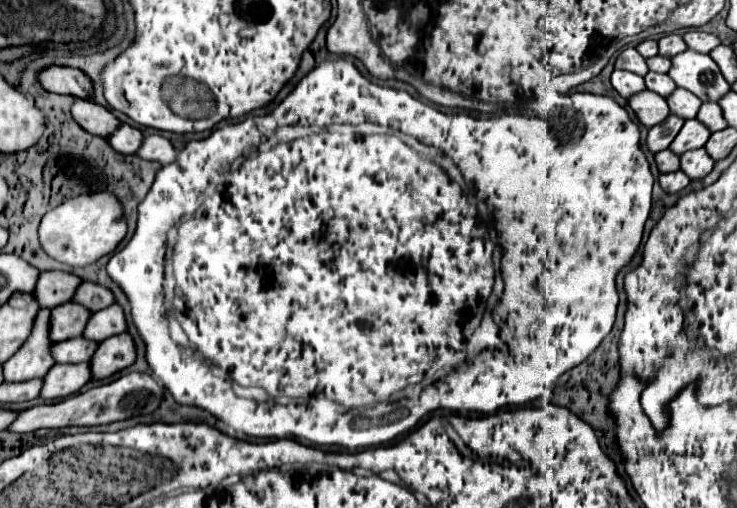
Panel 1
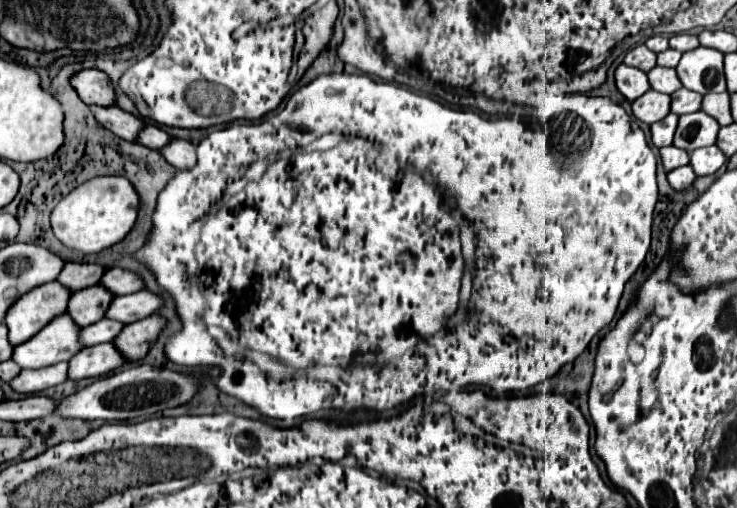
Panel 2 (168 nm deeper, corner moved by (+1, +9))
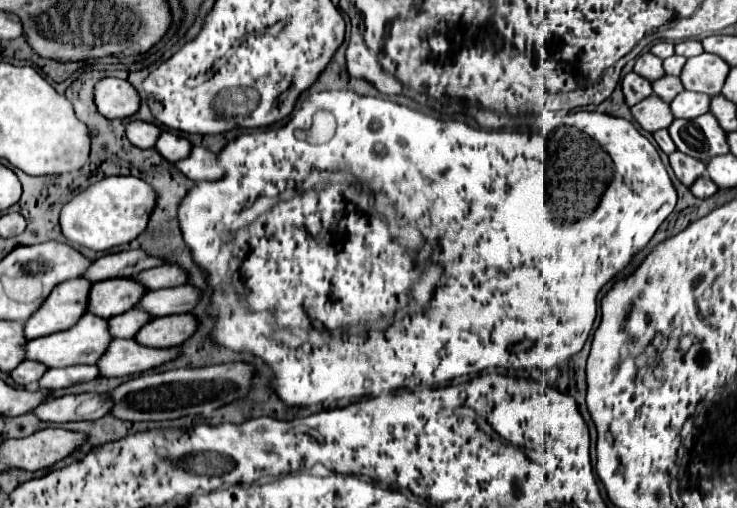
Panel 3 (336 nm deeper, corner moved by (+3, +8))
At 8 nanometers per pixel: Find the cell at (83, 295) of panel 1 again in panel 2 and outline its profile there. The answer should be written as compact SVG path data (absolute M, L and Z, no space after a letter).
M109 268L99 282L103 288L107 288L111 294L131 294L137 290L143 290L143 282L133 274L123 268Z

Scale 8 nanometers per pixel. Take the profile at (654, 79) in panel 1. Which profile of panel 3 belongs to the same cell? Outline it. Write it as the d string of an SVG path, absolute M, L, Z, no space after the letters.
M665 75L657 81L653 81L653 91L657 97L661 97L665 103L671 103L681 91L683 91L683 83L679 77L671 77L671 75Z

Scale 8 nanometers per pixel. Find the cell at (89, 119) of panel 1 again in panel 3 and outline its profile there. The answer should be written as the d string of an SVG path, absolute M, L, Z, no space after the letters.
M131 121L127 125L127 139L141 149L153 149L157 139L161 135L161 129L155 123L145 123L145 121Z

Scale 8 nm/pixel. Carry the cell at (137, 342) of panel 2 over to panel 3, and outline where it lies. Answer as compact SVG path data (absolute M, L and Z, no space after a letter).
M193 313L155 317L135 335L135 341L149 347L177 347L185 343L197 331L197 327L199 321Z

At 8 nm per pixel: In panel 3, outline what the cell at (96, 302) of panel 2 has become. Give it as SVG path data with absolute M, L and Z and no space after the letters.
M107 279L97 281L89 295L89 313L111 319L135 307L147 289L133 279Z

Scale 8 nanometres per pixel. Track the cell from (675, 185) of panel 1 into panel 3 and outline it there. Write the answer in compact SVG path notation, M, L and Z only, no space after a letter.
M703 177L703 179L699 179L699 181L691 187L691 191L693 191L695 197L707 199L707 197L713 197L713 195L719 191L719 187L717 187L709 177Z

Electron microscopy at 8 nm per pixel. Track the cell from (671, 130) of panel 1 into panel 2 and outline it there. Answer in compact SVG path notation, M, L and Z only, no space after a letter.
M669 112L663 120L651 124L651 140L657 148L661 146L669 146L673 142L673 134L675 134L675 128L677 128L677 120L679 116Z

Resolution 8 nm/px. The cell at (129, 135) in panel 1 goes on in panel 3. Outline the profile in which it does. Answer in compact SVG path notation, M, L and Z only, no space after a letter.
M163 131L161 137L159 137L159 141L157 141L157 147L155 147L155 149L157 149L165 159L169 159L171 163L177 163L177 161L189 157L193 145L191 145L185 137L181 137L181 135Z

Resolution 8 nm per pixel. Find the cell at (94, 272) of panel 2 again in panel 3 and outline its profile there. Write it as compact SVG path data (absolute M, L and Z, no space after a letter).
M131 249L131 251L119 251L119 253L111 253L97 259L83 277L87 277L93 283L113 279L113 277L135 277L141 271L153 269L159 265L163 265L161 259L151 257L145 251Z

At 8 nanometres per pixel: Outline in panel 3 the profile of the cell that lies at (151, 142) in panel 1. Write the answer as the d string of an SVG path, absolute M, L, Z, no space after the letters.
M193 147L189 159L175 165L191 181L219 181L225 175L225 171L217 165L217 155L205 147Z

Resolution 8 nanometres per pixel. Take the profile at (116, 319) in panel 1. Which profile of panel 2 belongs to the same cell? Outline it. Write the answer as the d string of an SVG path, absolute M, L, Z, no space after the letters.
M139 290L127 296L115 296L105 312L105 318L117 320L121 324L131 324L135 320L151 316L161 306L161 298L147 290Z

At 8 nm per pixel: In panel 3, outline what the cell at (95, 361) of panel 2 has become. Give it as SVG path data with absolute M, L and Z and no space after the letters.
M115 339L97 365L103 377L125 377L161 367L179 357L181 357L181 347L155 349L155 347L145 347L135 339Z

